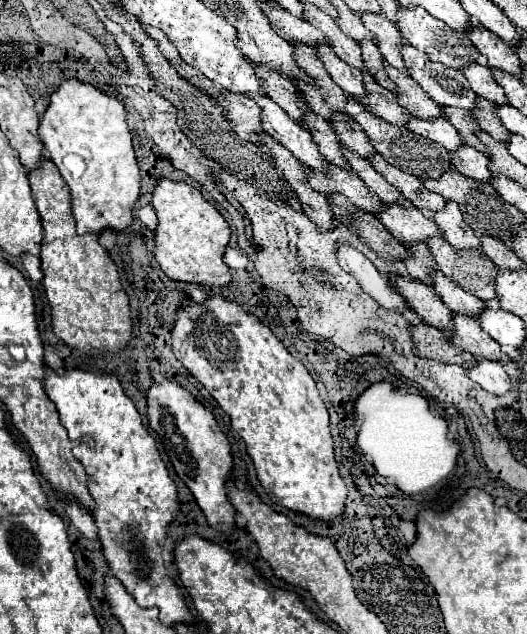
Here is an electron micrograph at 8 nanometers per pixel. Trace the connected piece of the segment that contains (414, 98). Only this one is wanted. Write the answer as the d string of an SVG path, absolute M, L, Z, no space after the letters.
M385 66L387 76L391 78L391 82L397 86L395 96L397 96L397 104L401 104L411 116L419 116L419 118L435 118L441 116L441 108L439 104L435 104L425 92L423 88L411 80L405 72L397 72L393 66Z

